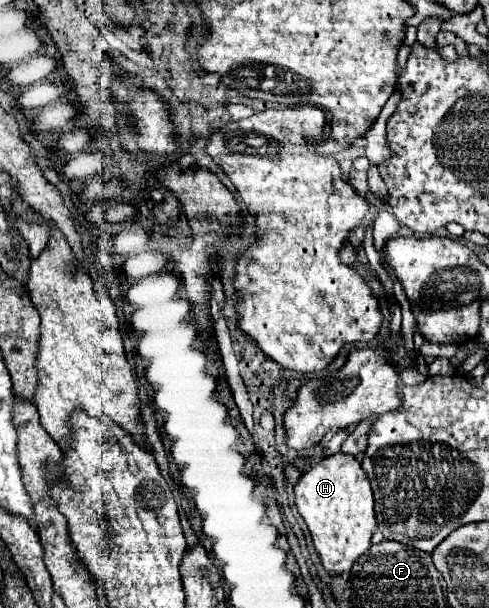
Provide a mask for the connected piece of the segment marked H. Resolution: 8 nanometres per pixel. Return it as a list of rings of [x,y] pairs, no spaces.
[[[342,451],[324,457],[298,479],[294,493],[296,507],[308,525],[324,569],[328,573],[348,571],[352,563],[370,547],[372,533],[376,531],[374,495],[360,461]]]

